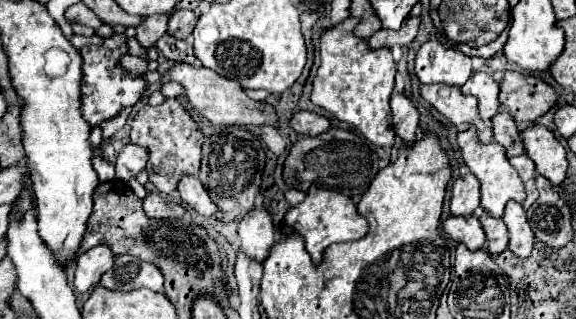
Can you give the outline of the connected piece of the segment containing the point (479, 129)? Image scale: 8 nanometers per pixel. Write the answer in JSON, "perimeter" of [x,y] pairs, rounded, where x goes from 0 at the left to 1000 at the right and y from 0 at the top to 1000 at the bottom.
{"perimeter":[[[733,266],[729,298],[750,335],[757,335],[795,411],[809,411],[816,392],[823,392],[833,442],[854,442],[851,398],[833,373],[823,304],[802,298],[788,266]]]}

